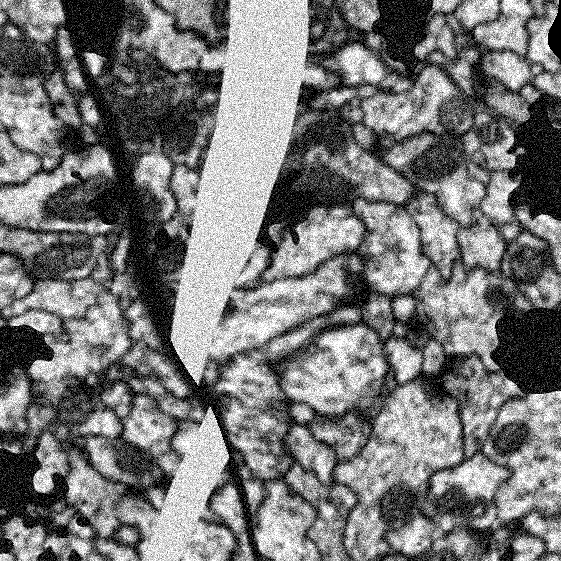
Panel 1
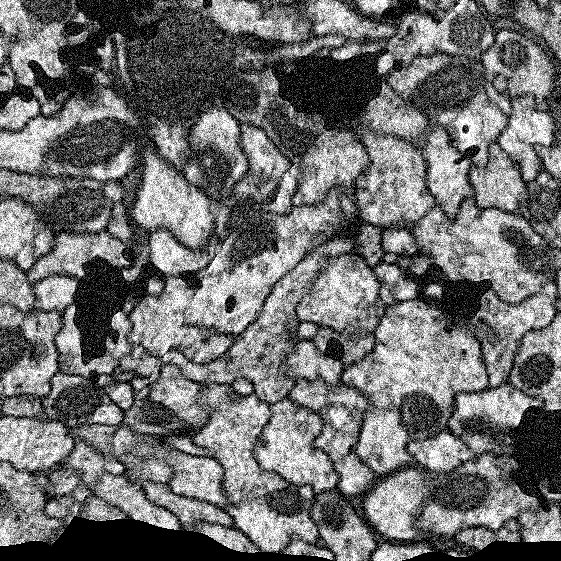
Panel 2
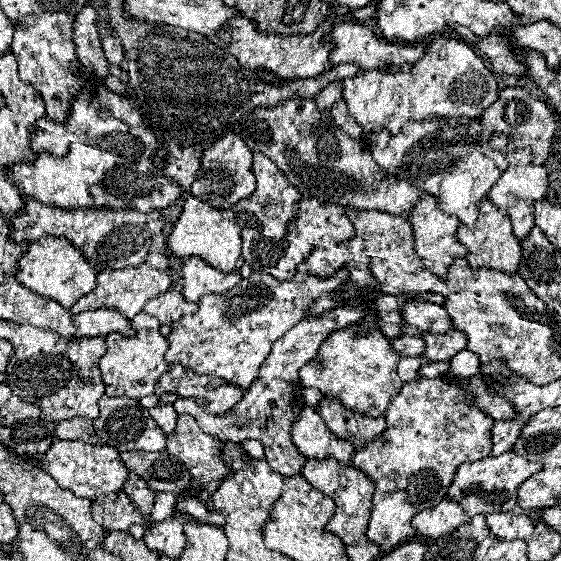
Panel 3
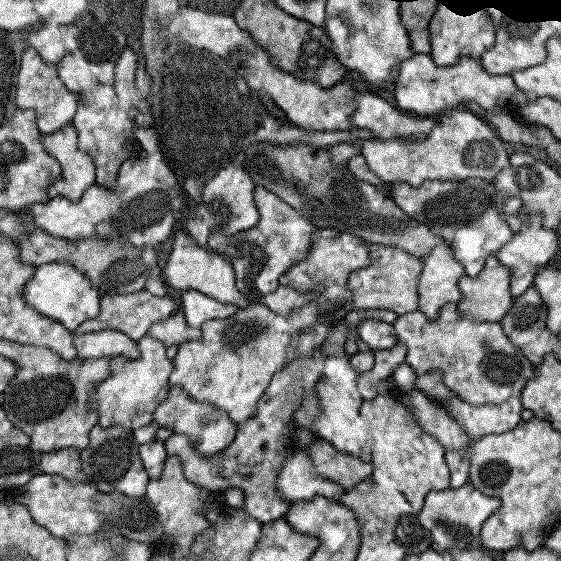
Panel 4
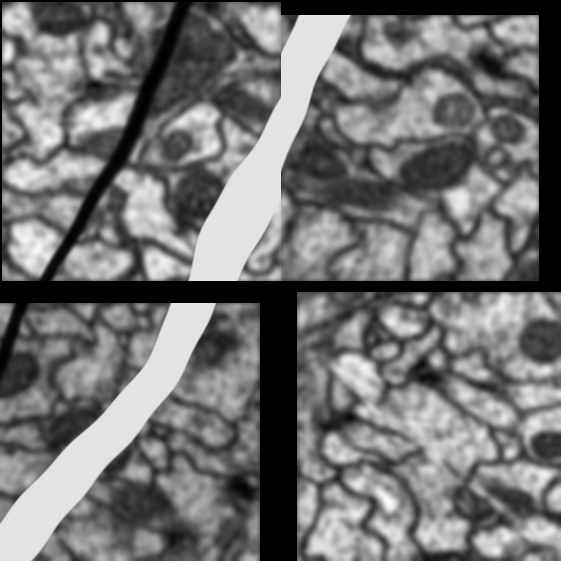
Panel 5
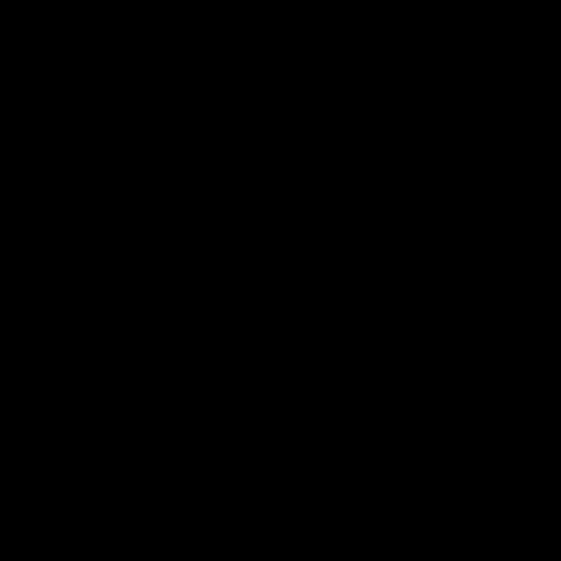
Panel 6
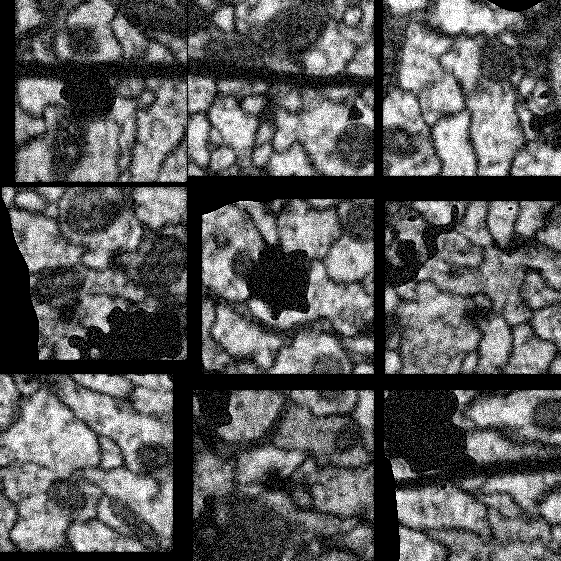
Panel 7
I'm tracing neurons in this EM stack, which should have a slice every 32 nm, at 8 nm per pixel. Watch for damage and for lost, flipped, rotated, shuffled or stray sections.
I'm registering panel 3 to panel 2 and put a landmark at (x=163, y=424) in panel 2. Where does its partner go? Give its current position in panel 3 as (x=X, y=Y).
(x=179, y=481)

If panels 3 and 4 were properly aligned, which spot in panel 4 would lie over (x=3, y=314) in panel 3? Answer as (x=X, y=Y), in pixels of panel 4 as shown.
(x=6, y=333)

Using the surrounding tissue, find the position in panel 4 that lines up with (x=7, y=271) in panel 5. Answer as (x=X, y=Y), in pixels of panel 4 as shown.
(x=21, y=306)

